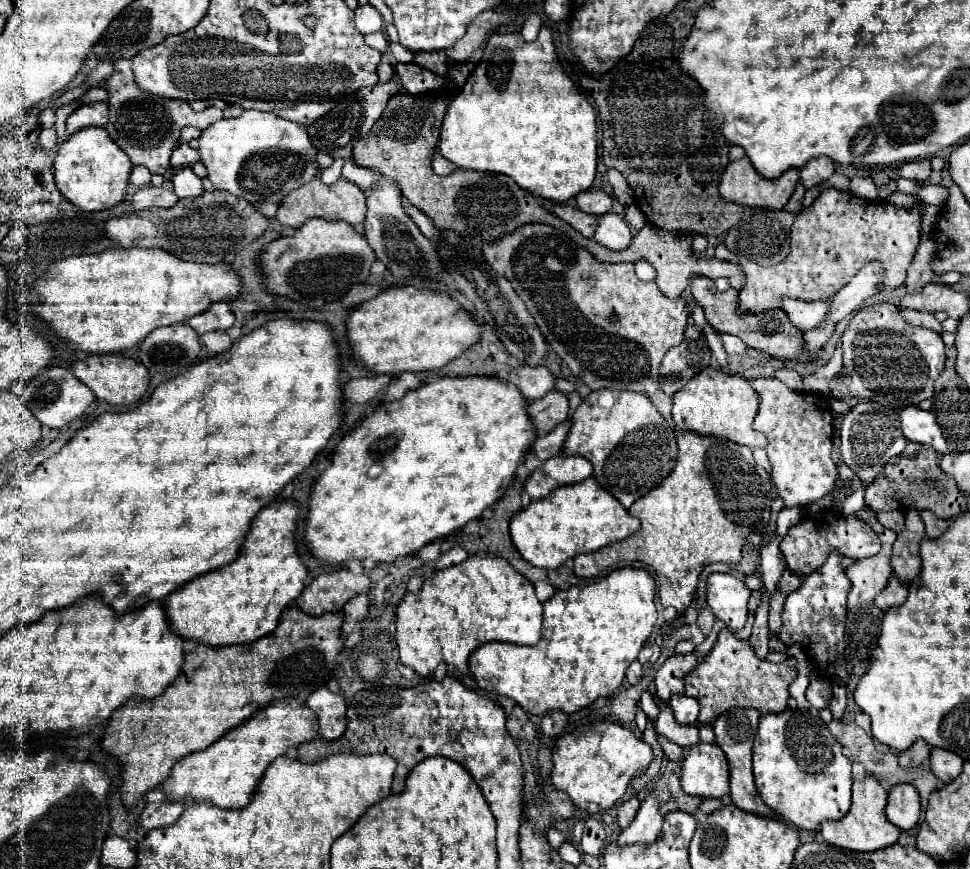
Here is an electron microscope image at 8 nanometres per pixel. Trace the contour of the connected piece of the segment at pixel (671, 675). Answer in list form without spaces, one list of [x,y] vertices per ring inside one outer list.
[[[695,653],[689,655],[671,655],[657,671],[655,685],[657,685],[657,697],[661,705],[669,703],[669,697],[675,693],[683,693],[683,677],[699,663],[699,657]]]

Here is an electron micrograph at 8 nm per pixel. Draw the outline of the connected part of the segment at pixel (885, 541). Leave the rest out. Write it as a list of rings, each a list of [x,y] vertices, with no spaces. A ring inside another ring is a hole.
[[[869,507],[857,513],[857,517],[867,521],[873,527],[873,531],[879,535],[881,551],[869,559],[861,559],[855,565],[847,567],[847,577],[853,583],[853,589],[849,593],[849,603],[847,603],[849,611],[859,611],[867,607],[885,589],[891,575],[891,567],[889,567],[891,545],[895,541],[895,531],[881,527],[881,523],[873,515],[873,511],[869,511]]]

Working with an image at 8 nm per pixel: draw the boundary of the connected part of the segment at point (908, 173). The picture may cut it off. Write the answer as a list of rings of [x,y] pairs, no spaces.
[[[921,159],[921,161],[913,161],[913,163],[905,163],[899,169],[899,177],[923,183],[927,177],[931,175],[931,165],[929,159]]]

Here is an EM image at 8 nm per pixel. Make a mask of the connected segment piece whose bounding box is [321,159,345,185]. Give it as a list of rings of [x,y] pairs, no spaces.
[[[335,159],[333,161],[333,165],[331,167],[327,167],[323,173],[321,173],[321,181],[323,183],[335,183],[339,177],[341,177],[341,167],[343,167],[343,163],[345,163],[345,159]]]

